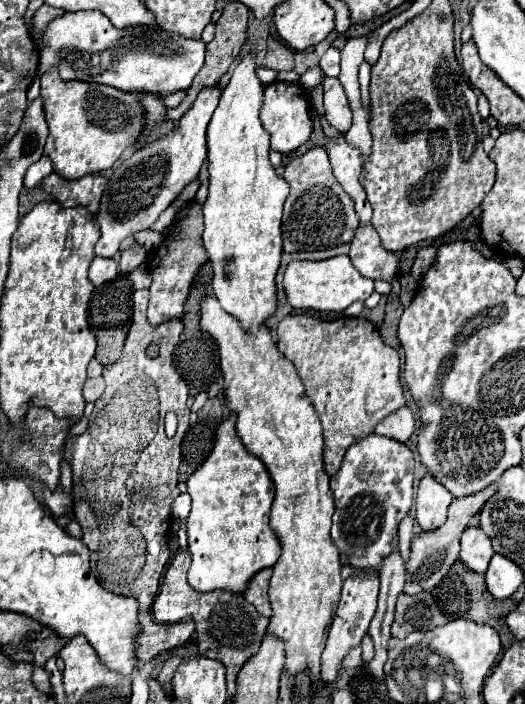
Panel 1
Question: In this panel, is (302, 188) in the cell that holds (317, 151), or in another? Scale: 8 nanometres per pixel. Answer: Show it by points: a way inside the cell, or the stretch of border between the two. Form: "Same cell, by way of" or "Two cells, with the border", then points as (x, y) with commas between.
Same cell, by way of (314, 169)

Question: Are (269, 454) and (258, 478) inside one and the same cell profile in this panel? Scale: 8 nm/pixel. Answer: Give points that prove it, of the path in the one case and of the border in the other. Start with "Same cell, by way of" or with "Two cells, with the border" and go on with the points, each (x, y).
Two cells, with the border (234, 413), (240, 440), (248, 449), (248, 452), (257, 456), (264, 463), (274, 483), (275, 496), (269, 517), (270, 526), (274, 531)

